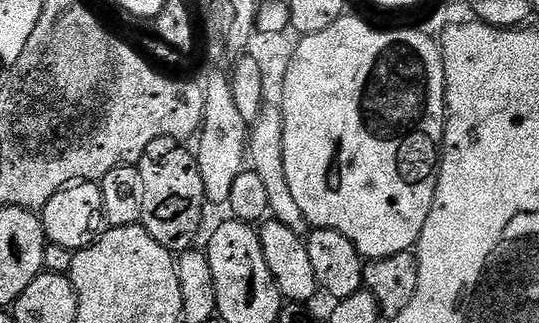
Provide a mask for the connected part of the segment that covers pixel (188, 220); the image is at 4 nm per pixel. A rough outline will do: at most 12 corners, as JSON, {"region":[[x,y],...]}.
{"region":[[158,139],[138,161],[142,227],[172,253],[196,246],[196,156]]}

